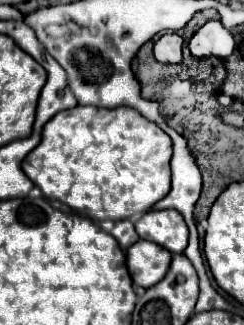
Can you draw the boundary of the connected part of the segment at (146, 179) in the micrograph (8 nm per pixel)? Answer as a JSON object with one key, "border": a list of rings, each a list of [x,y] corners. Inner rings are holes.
{"border":[[[77,105],[73,109],[57,113],[45,127],[41,143],[25,157],[23,171],[25,175],[43,191],[47,199],[61,201],[81,215],[93,221],[121,221],[129,219],[135,213],[149,211],[159,199],[163,199],[171,189],[171,139],[159,129],[153,121],[141,117],[135,109],[117,107],[83,107]]]}

